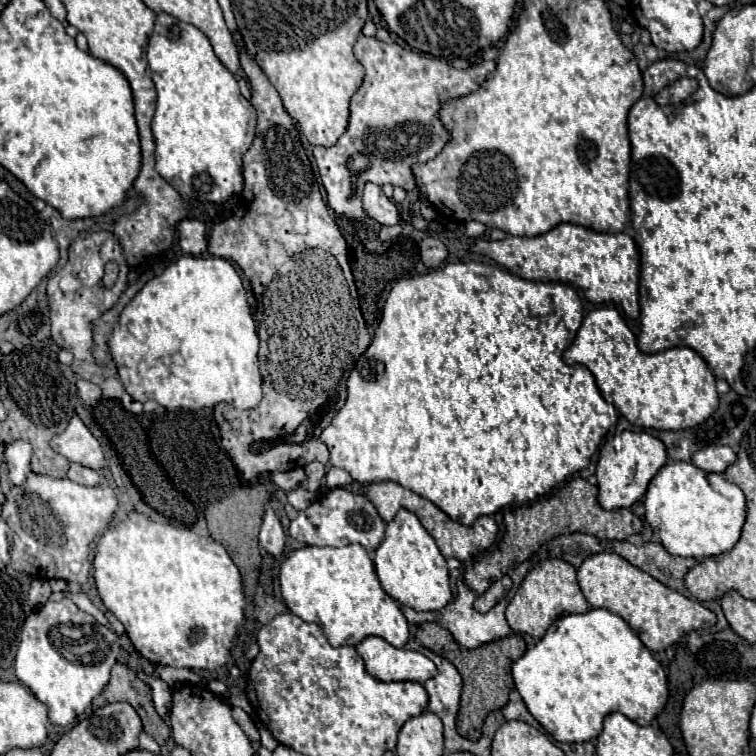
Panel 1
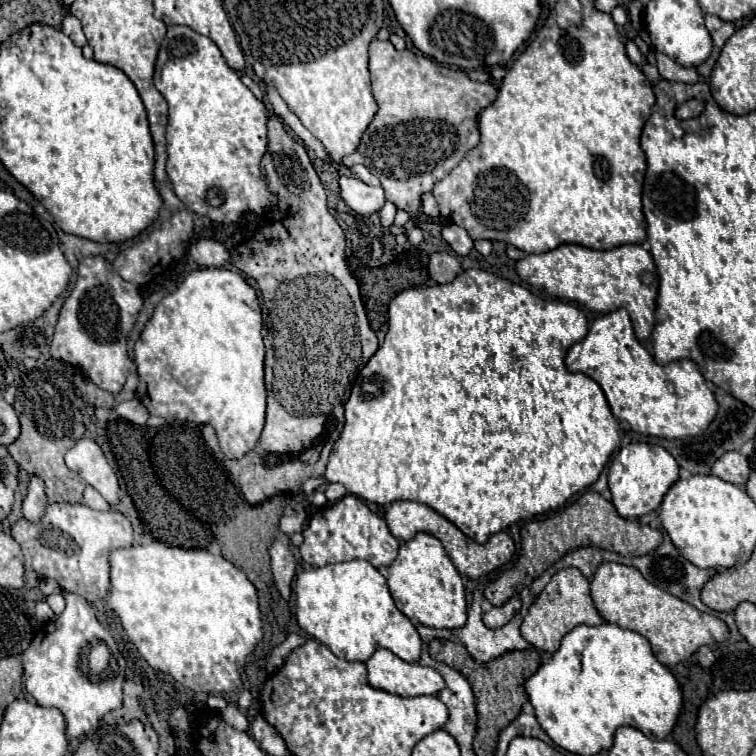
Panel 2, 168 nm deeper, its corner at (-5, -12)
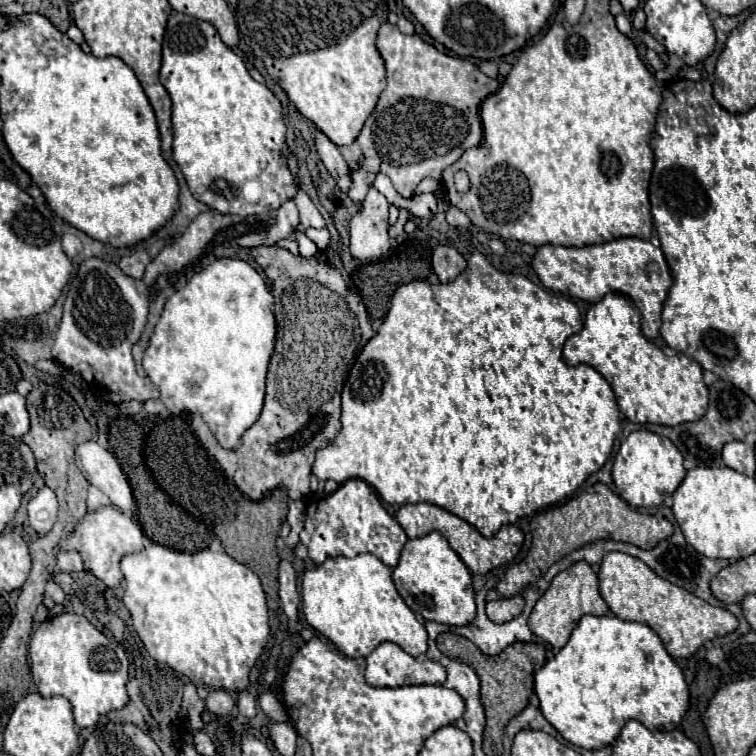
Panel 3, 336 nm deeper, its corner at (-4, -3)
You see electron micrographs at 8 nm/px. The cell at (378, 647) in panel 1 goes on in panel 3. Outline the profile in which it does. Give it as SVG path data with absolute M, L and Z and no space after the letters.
M382 643L366 657L366 683L372 687L402 687L444 683L446 669L430 659L416 659L396 643Z

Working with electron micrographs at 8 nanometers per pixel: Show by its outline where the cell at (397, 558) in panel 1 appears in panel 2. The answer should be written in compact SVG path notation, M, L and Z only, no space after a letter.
M419 532L411 540L399 544L399 554L387 568L387 586L395 606L407 618L415 618L423 626L453 630L467 622L467 602L461 576L441 542L427 532Z

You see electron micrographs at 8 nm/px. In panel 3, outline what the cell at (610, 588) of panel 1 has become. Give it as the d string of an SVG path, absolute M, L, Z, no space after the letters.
M608 553L600 565L598 581L600 595L610 611L624 621L638 621L652 627L674 659L690 657L706 641L728 635L738 627L738 619L728 609L698 599L686 589L656 575L644 561L626 553Z

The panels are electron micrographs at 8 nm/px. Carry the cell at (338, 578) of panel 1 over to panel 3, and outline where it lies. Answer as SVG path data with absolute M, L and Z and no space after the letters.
M372 553L352 559L326 559L312 571L306 571L302 579L302 605L306 621L348 657L368 657L384 641L400 645L412 657L422 655L428 647L424 623L416 619L396 591L392 569Z

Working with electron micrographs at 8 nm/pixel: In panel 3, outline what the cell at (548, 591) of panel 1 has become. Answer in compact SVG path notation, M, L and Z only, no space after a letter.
M578 561L552 579L546 593L534 605L530 619L528 619L528 627L534 635L544 639L552 647L560 649L568 643L570 633L578 625L580 617L584 617L584 615L608 615L608 613L610 613L610 609L598 591L596 573L592 571L592 567L586 561Z

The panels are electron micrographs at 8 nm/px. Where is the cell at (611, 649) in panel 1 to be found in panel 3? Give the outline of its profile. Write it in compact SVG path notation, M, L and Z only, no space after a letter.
M584 615L572 631L570 641L534 675L534 691L548 723L566 741L582 749L608 747L630 719L638 719L644 727L650 727L650 731L672 731L680 725L690 701L684 675L666 653L658 633L644 623L622 621L616 615Z

